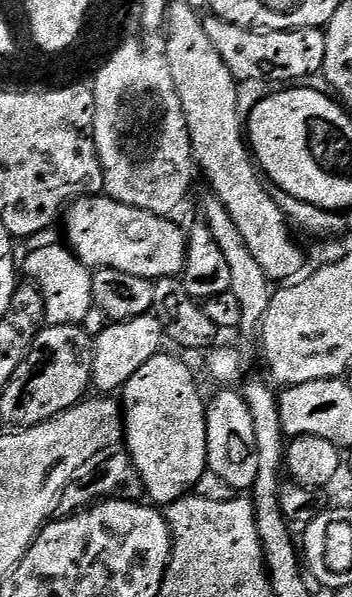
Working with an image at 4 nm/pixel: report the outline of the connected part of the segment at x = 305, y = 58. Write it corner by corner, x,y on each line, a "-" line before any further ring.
215,16
204,18
206,36
218,48
218,56
240,82
260,80
271,84
292,84
295,78
319,75
326,60
324,30
311,26
305,30
259,30
239,26

